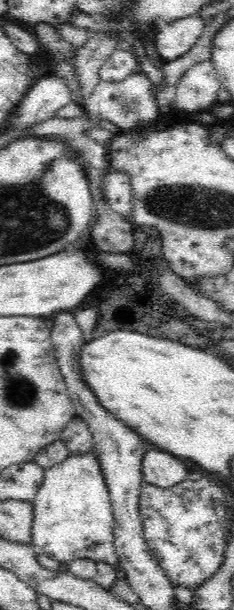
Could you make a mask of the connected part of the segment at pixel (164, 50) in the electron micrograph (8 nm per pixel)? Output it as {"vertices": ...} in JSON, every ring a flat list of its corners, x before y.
{"vertices":[[188,16,168,24,166,28,160,26,154,35,156,52,166,63,184,56,194,48,204,30,204,22,198,16]]}

